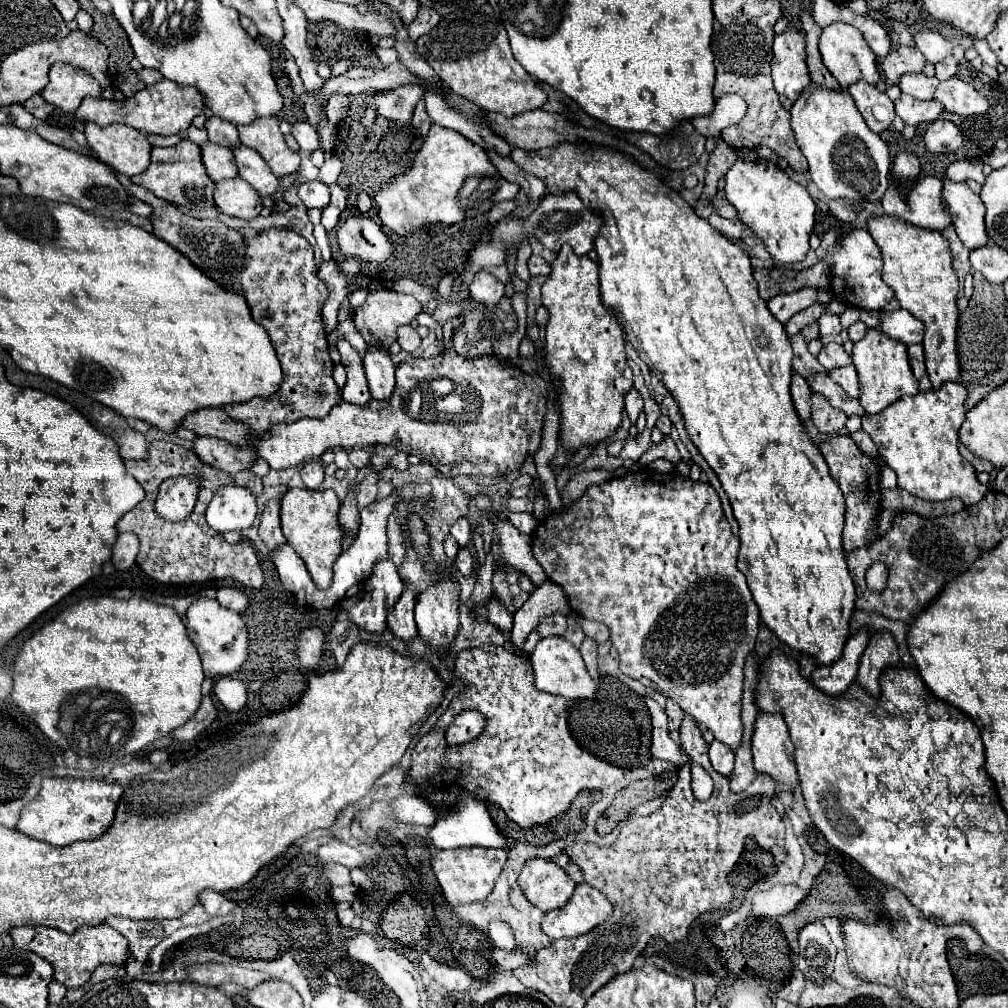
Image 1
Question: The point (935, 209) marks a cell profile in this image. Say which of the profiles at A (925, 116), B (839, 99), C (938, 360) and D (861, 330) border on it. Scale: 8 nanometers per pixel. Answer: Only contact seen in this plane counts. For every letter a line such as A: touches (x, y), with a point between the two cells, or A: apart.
A: apart
B: touches (884, 191)
C: touches (911, 223)
D: apart

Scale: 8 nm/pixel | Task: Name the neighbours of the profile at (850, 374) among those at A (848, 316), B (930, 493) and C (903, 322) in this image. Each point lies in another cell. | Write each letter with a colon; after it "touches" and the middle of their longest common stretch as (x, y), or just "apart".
A: apart
B: apart
C: apart

